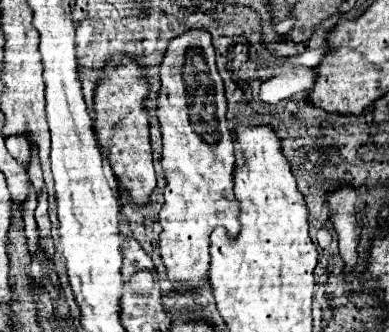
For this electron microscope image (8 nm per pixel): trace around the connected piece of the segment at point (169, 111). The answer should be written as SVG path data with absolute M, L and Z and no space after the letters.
M192 29L182 37L170 41L166 57L160 65L160 81L162 95L158 95L158 121L162 129L162 169L166 171L166 191L164 191L164 207L160 211L160 257L166 267L168 279L180 293L196 291L208 281L210 267L210 233L216 227L224 227L228 235L238 235L238 201L234 197L232 185L232 169L234 169L234 141L228 129L226 119L226 97L224 85L216 69L214 47L210 43L210 35L206 31Z

